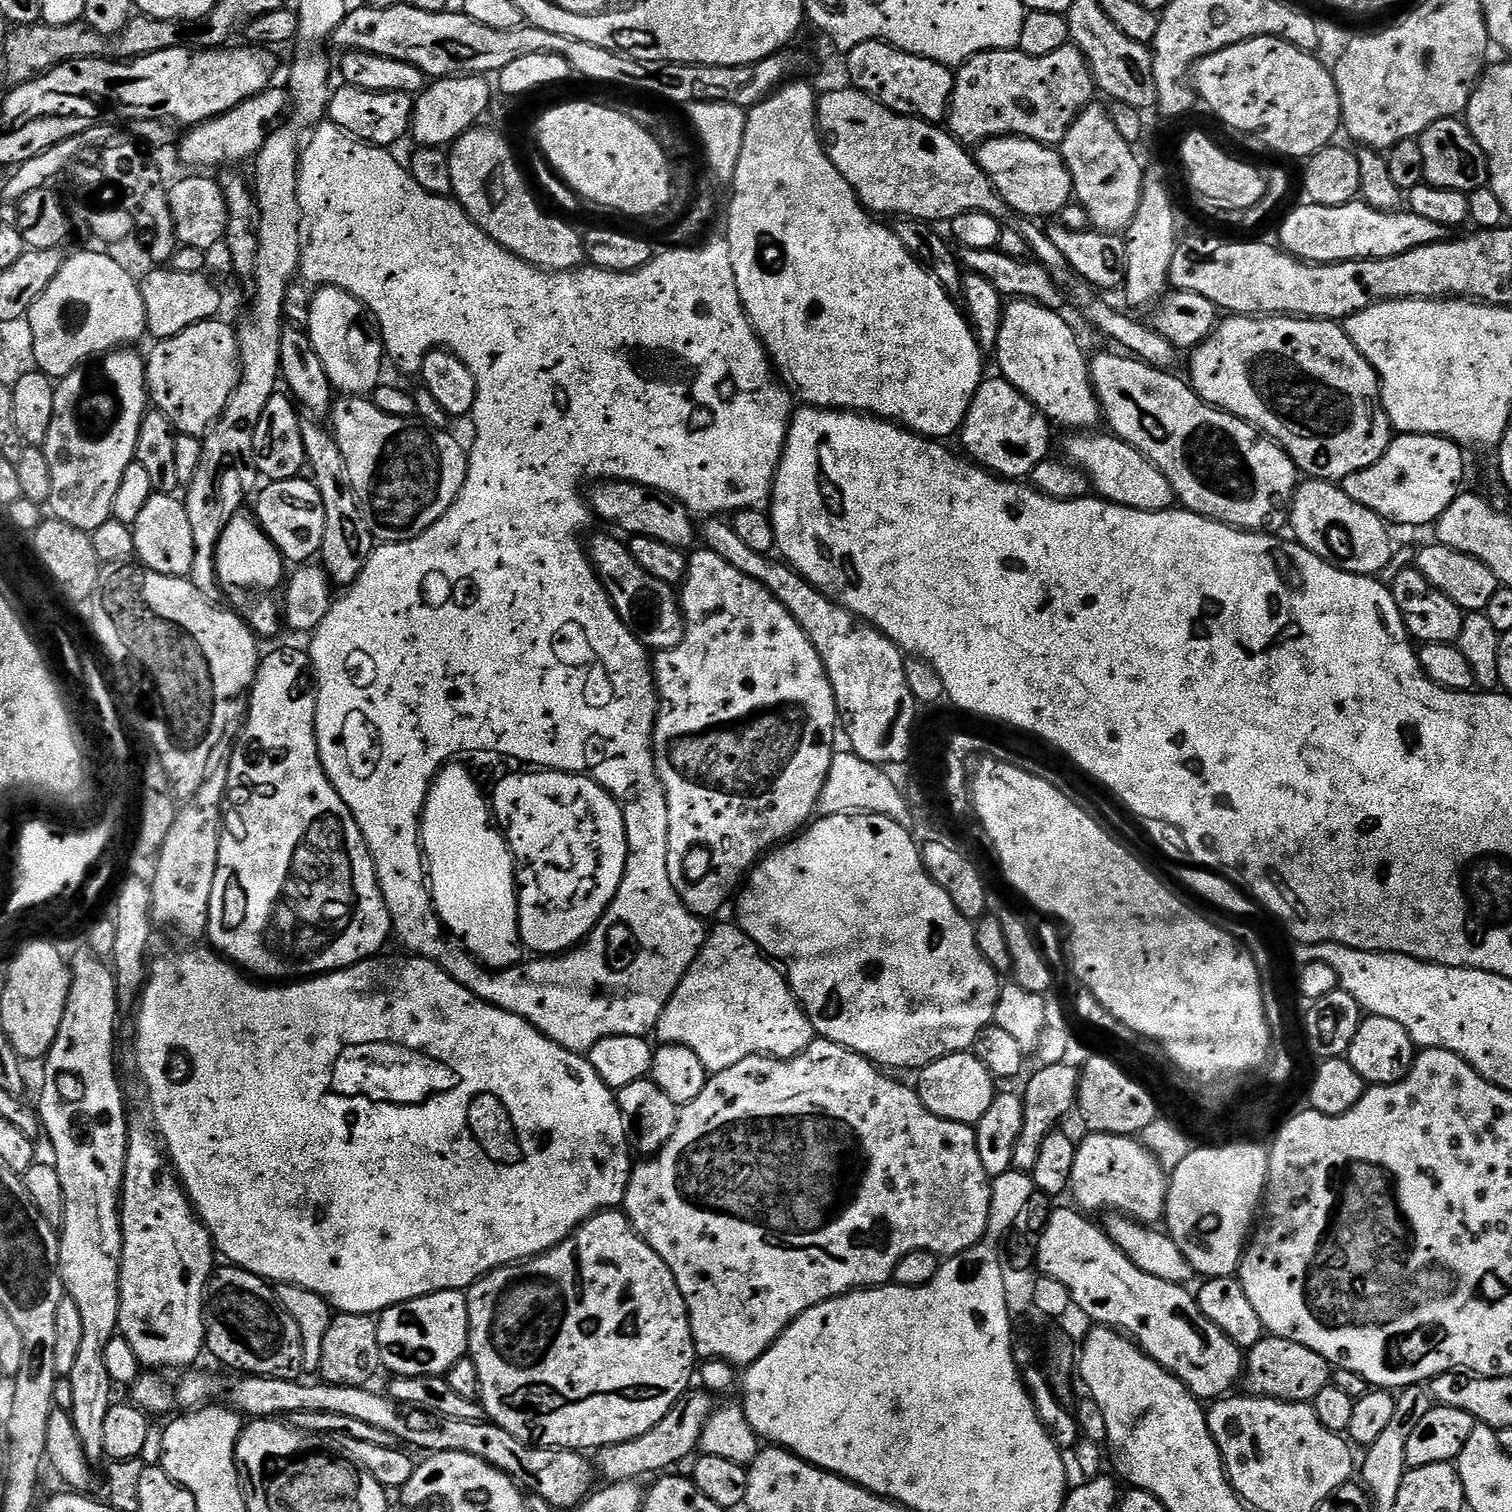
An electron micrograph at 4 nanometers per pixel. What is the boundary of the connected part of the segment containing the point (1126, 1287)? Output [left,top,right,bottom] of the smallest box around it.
[1034,1208,1245,1402]

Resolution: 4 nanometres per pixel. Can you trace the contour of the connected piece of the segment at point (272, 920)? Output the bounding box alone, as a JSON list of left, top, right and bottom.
[207,648,393,982]

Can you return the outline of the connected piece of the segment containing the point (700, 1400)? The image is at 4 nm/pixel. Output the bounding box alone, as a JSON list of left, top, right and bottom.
[599,1391,714,1482]

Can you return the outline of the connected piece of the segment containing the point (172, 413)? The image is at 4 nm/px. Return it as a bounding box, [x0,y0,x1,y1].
[144,318,240,437]

